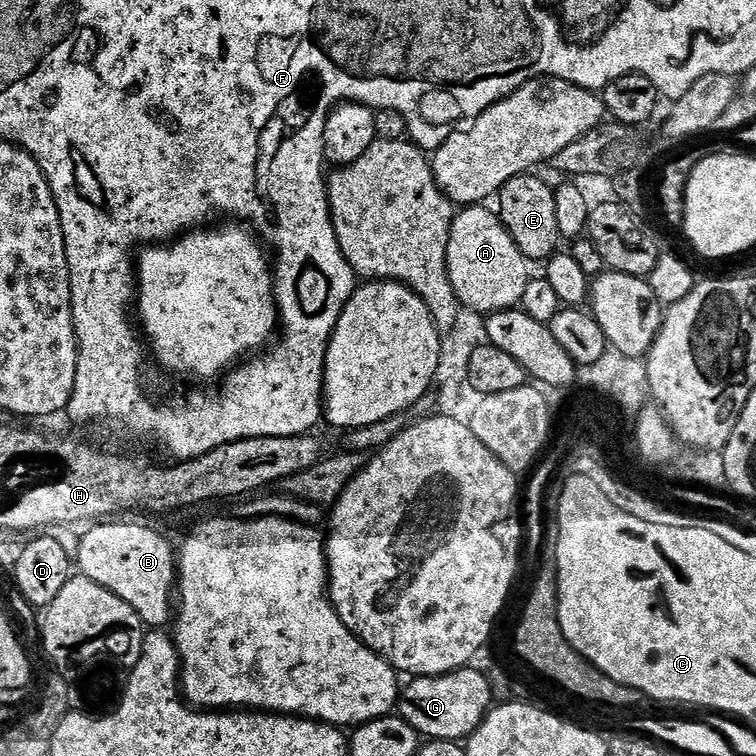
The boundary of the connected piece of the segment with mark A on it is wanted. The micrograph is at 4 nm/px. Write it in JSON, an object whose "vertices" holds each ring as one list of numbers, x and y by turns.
{"vertices":[[471,205,461,209,453,217,447,243,447,270,455,296,461,307,483,316,519,307,532,279,529,260,520,252,499,215,487,208]]}

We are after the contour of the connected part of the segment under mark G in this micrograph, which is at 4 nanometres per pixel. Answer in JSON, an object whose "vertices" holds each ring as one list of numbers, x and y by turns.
{"vertices":[[476,666,459,668,457,672,441,676,418,676,407,682,398,701,398,715,428,740,467,741,494,704,492,684]]}

